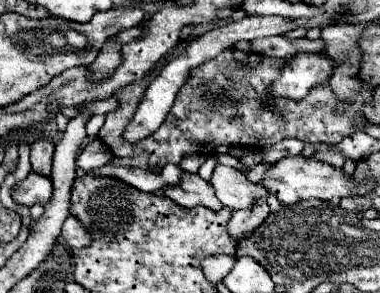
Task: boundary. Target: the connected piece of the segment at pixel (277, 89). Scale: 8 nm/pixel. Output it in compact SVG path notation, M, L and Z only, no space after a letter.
M297 53L291 57L291 65L285 65L281 77L271 85L271 93L299 101L315 83L325 81L333 73L333 65L333 59L327 55Z

